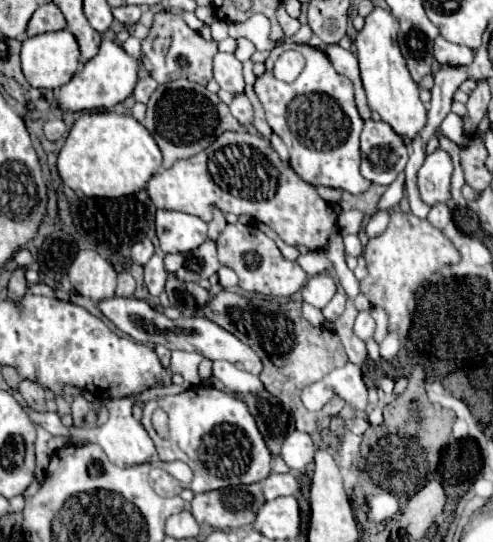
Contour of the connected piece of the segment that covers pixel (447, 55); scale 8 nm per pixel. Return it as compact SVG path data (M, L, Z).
M440 35L434 39L434 57L442 65L466 65L472 61L472 55L474 51L464 45L450 43Z

